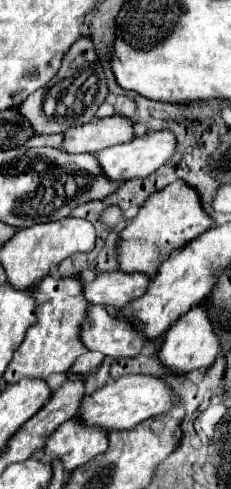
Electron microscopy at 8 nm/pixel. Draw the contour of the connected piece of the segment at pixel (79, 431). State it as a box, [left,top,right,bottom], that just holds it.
[39,417,107,473]

